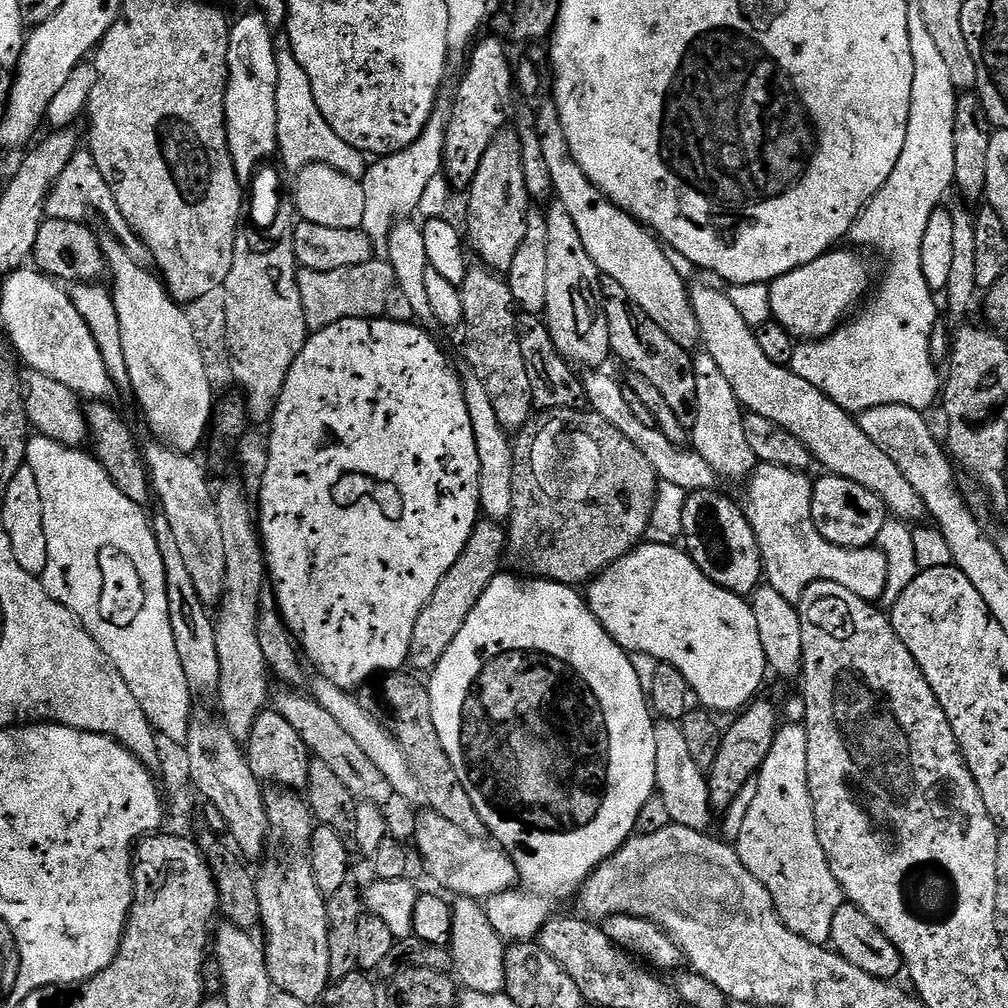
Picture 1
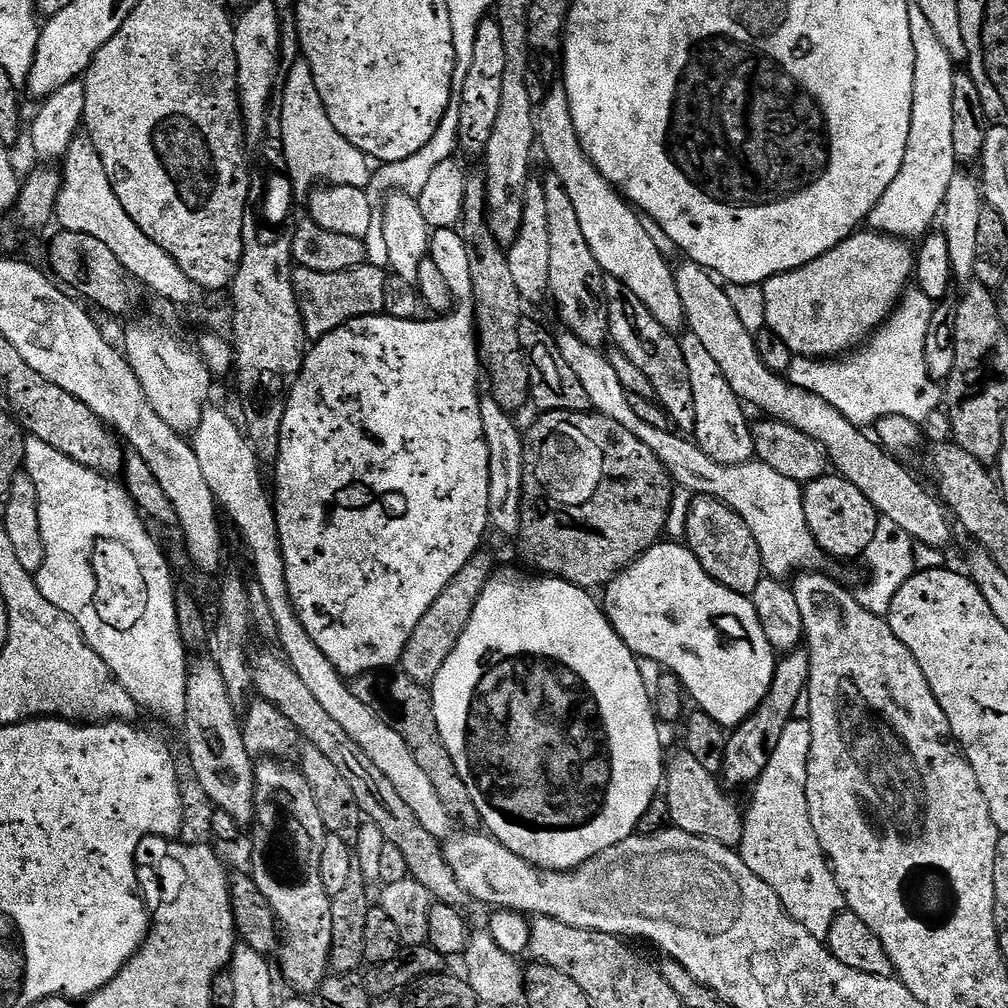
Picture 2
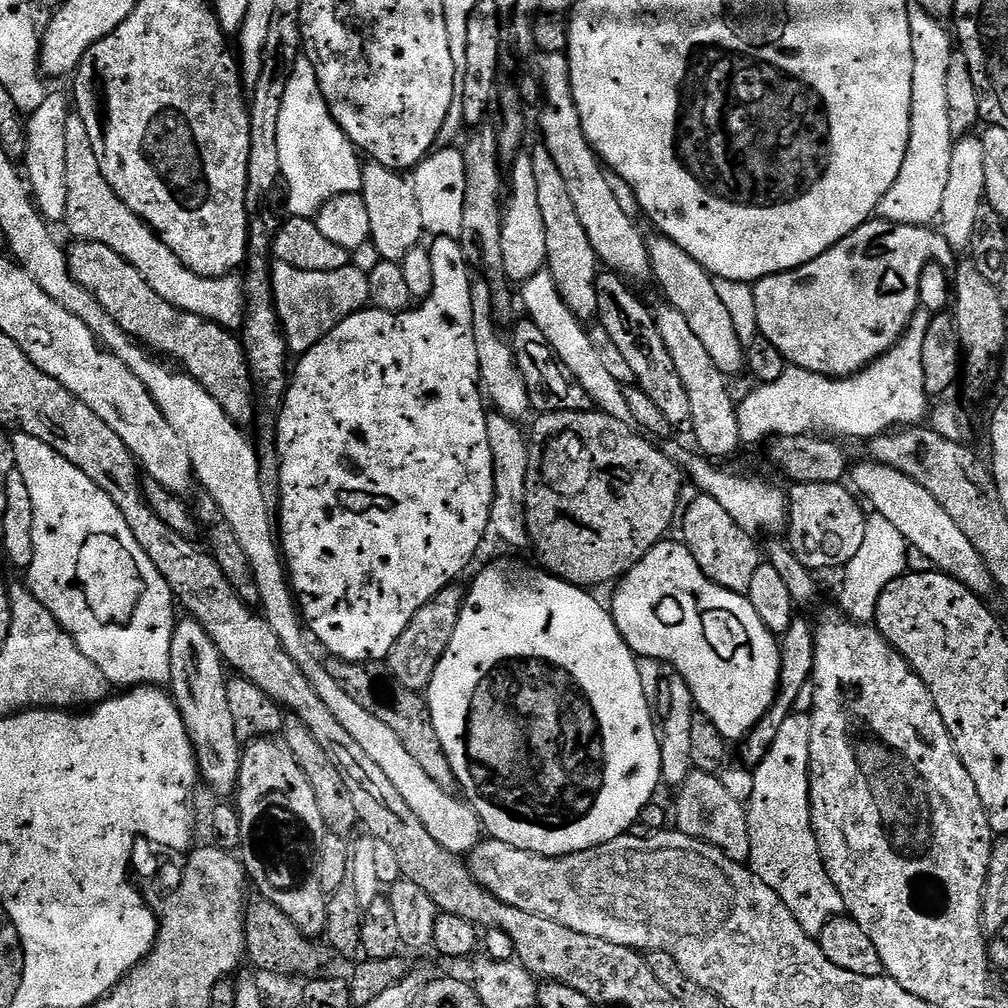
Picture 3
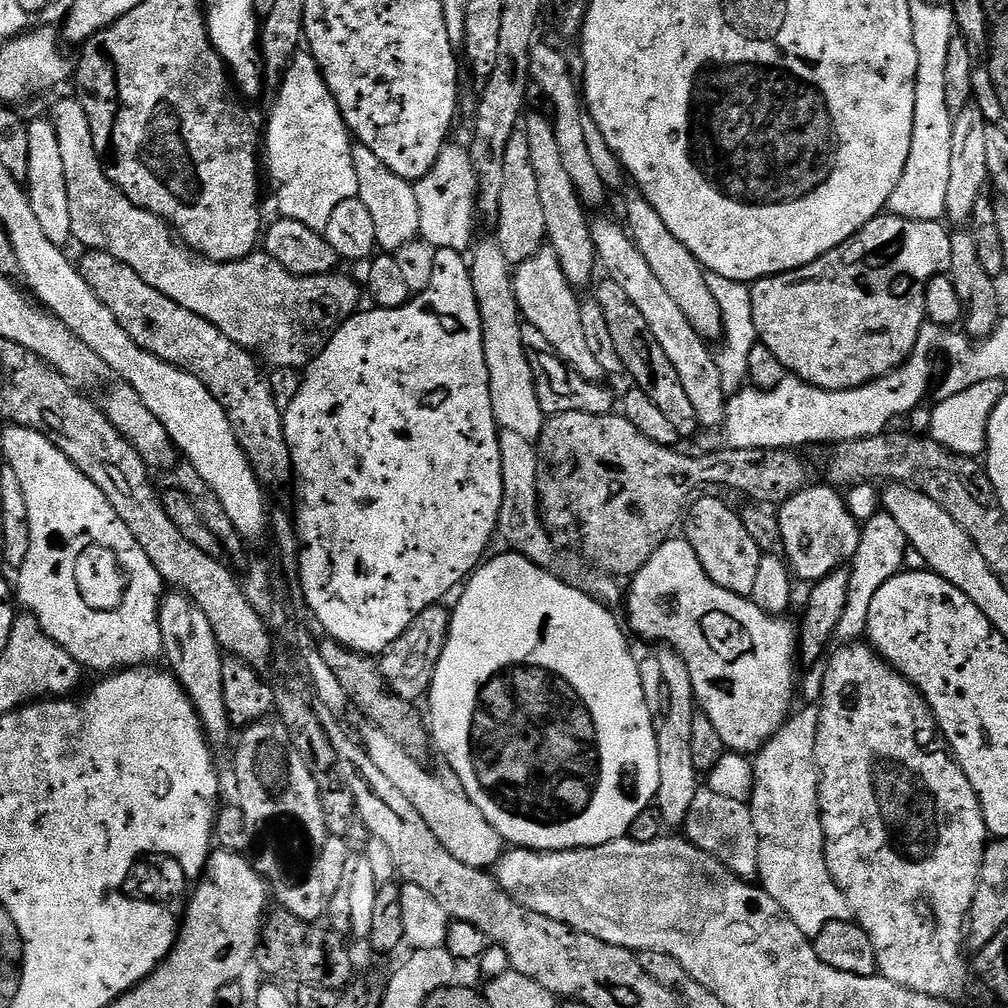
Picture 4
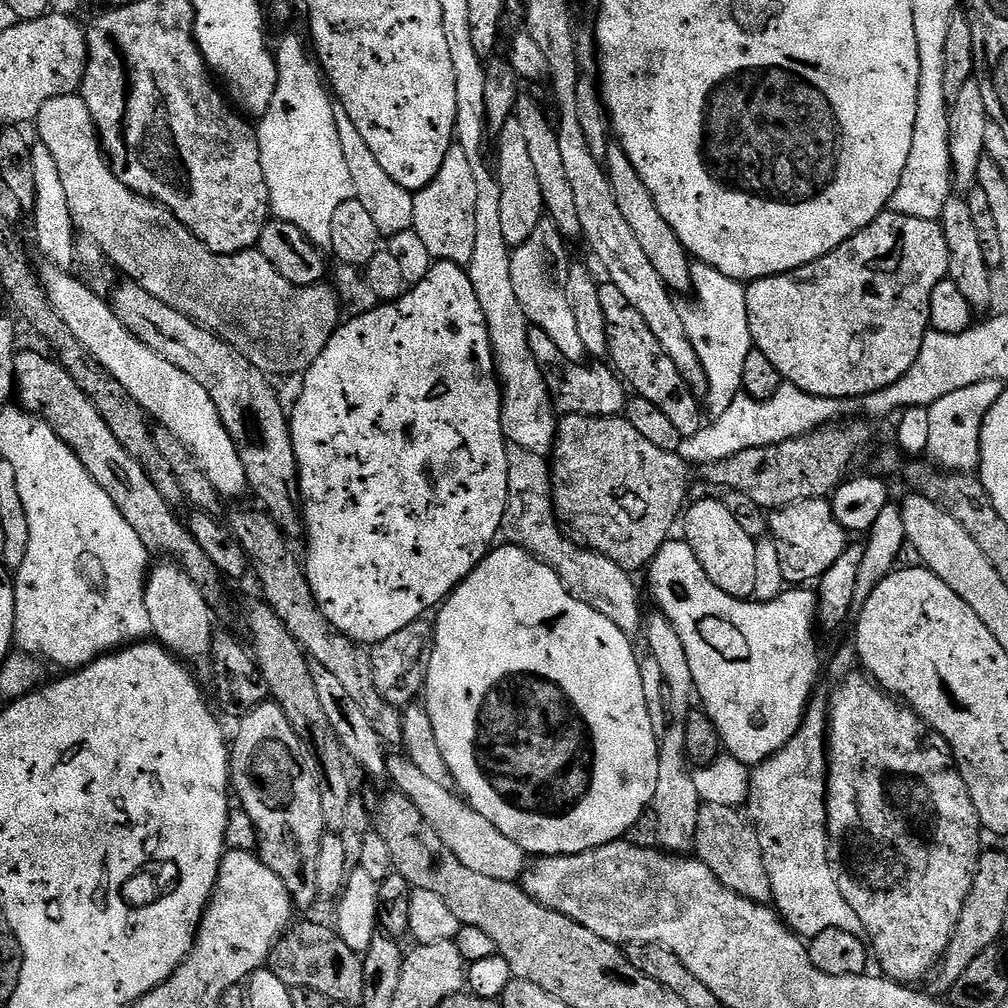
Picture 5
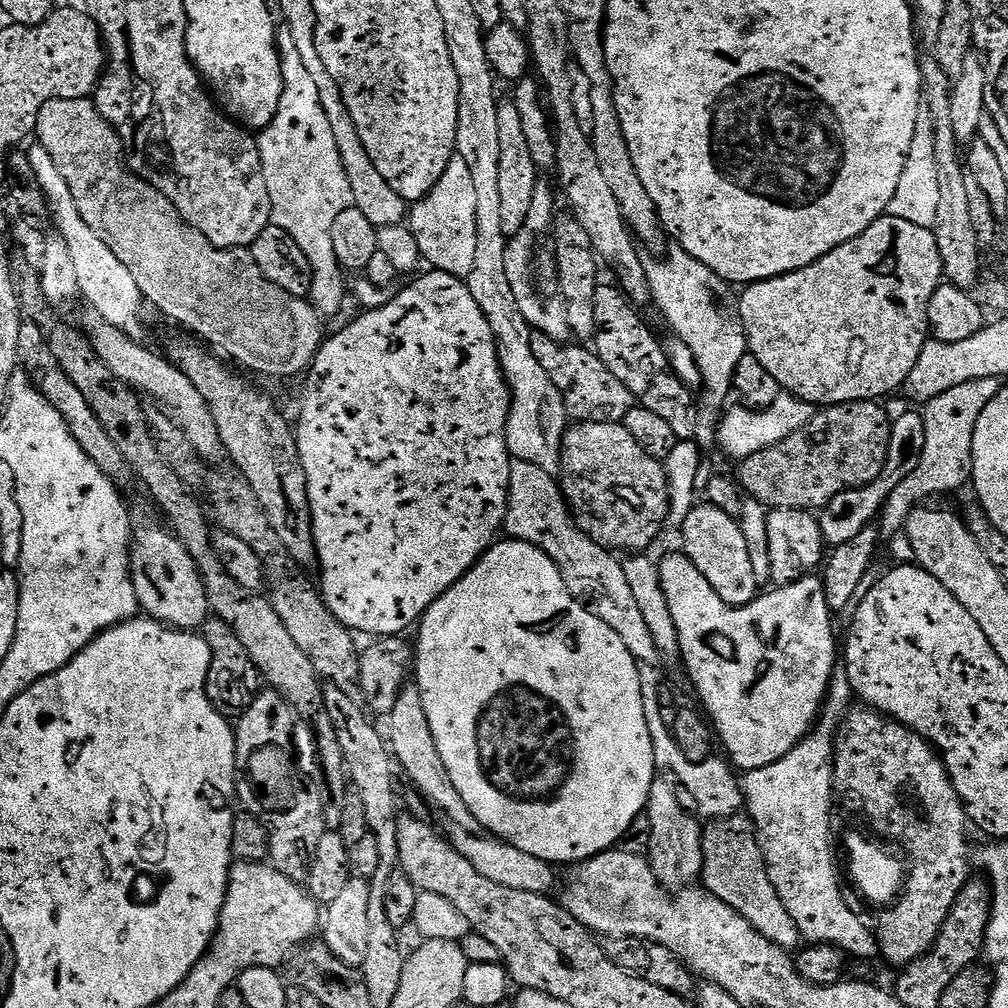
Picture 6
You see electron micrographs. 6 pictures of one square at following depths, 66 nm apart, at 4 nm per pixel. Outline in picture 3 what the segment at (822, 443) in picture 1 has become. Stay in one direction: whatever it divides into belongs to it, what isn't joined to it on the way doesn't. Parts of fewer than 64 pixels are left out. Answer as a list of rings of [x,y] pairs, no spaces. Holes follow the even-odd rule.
[[[659,234],[648,240],[648,261],[652,267],[651,275],[656,276],[660,288],[669,305],[672,305],[686,318],[690,330],[706,346],[710,358],[714,358],[714,366],[722,370],[725,377],[733,378],[746,368],[746,348],[741,344],[738,334],[734,330],[734,322],[730,318],[730,310],[726,310],[722,298],[718,298],[716,280],[701,264],[694,262],[682,246],[675,244],[670,238]],[[871,458],[865,461],[865,464],[851,469],[850,480],[853,480],[851,483],[861,497],[868,496],[867,503],[871,511],[885,515],[909,545],[922,550],[930,558],[934,569],[962,582],[977,596],[988,598],[994,592],[994,581],[986,562],[980,557],[978,550],[970,546],[970,538],[966,538],[966,534],[962,534],[962,530],[954,526],[954,518],[950,518],[950,514],[946,514],[946,510],[942,510],[942,506],[934,502],[930,490],[922,490],[922,486],[918,486],[914,478],[906,478],[906,474],[885,464],[878,464]]]

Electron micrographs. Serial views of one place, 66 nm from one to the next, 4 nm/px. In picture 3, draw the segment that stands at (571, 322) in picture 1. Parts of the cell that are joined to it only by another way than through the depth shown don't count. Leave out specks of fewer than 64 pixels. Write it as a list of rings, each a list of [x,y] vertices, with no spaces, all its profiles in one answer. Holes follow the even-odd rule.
[[[543,146],[530,152],[534,162],[534,179],[538,185],[538,203],[542,206],[542,222],[546,225],[547,269],[556,279],[562,298],[579,320],[592,322],[598,316],[598,290],[596,277],[598,261],[594,246],[586,234],[586,226],[578,219],[578,210],[570,198],[565,179],[558,172],[558,165]]]

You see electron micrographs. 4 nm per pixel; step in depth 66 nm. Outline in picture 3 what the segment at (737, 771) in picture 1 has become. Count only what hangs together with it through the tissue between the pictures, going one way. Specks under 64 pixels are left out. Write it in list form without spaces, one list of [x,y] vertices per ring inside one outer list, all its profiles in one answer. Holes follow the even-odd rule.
[[[793,619],[790,630],[784,632],[779,645],[780,681],[774,702],[770,706],[770,710],[760,719],[756,729],[749,732],[738,744],[740,756],[745,760],[741,761],[748,766],[760,764],[762,758],[766,758],[770,746],[774,746],[774,738],[778,738],[778,726],[782,726],[782,722],[786,722],[786,718],[792,715],[794,709],[799,705],[796,703],[799,702],[800,695],[803,692],[805,695],[806,689],[809,687],[814,670],[814,652],[816,650],[816,629],[813,621]]]

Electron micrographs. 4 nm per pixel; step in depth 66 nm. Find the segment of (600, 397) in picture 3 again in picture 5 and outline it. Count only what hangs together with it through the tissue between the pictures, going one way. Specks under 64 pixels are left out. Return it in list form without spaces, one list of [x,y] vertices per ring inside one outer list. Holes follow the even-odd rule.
[[[551,218],[540,221],[536,232],[522,246],[512,249],[510,258],[510,278],[514,281],[514,295],[526,314],[529,325],[538,330],[546,330],[550,342],[562,350],[562,354],[568,360],[583,361],[588,356],[586,346],[582,346],[582,338],[578,331],[578,325],[574,319],[572,302],[568,298],[567,291],[556,285],[552,277],[552,259],[563,250],[565,241],[556,229],[556,223]]]

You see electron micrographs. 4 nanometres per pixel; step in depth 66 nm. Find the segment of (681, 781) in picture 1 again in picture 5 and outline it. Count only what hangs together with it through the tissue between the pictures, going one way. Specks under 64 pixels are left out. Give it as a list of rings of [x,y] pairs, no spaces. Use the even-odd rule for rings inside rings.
[[[704,804],[698,814],[694,852],[703,864],[714,870],[722,886],[734,890],[734,894],[742,898],[753,900],[756,904],[772,904],[770,874],[766,874],[764,851],[758,842],[756,825],[740,808]]]

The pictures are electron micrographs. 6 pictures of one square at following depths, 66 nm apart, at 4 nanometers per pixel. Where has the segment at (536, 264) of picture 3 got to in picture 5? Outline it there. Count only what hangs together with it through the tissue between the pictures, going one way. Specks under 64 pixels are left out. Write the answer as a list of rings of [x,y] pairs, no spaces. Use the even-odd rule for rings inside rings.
[[[514,118],[508,120],[506,126],[499,129],[498,136],[500,142],[494,146],[494,171],[502,190],[502,235],[506,237],[509,248],[513,249],[522,246],[534,235],[540,221],[545,219],[546,209],[542,186],[538,186],[538,174],[534,171],[534,161],[530,159],[522,122]]]

